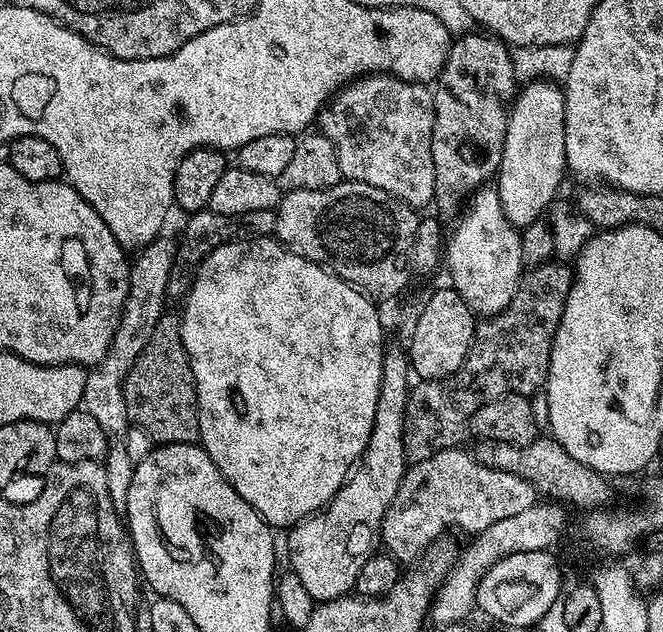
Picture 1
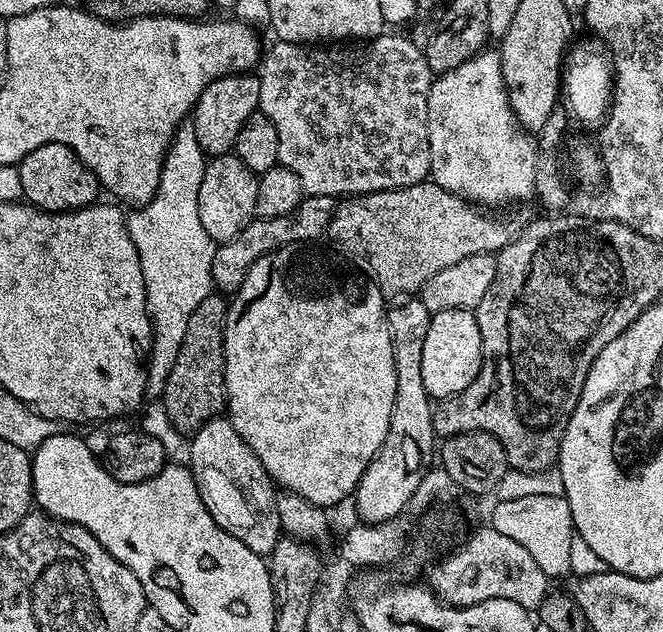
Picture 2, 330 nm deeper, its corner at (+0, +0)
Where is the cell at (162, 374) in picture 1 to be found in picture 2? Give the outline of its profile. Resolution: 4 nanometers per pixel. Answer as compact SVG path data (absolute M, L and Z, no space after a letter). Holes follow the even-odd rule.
M213 294L202 298L198 310L190 314L190 326L186 330L186 338L182 338L182 350L178 350L178 358L174 362L174 370L166 378L166 386L162 403L166 406L166 414L170 414L170 422L179 432L191 434L197 432L206 422L217 419L225 411L224 395L224 327L228 317L229 301L223 295Z

